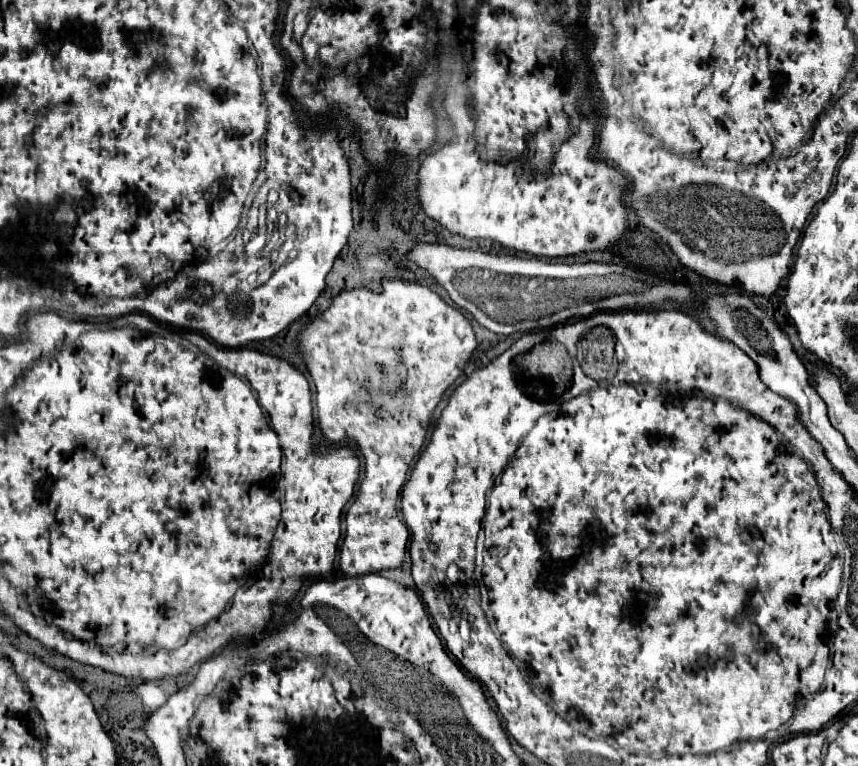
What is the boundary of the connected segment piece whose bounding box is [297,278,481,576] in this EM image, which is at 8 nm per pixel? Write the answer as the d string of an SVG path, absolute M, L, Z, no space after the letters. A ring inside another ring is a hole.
M383 278L383 290L379 294L363 286L353 288L351 292L343 290L333 298L331 306L325 312L309 320L297 334L301 358L317 388L317 420L321 434L353 434L351 440L355 440L357 448L365 458L365 478L359 486L353 504L345 514L347 536L339 558L339 570L345 576L363 576L369 572L381 572L403 566L409 530L397 512L397 504L401 500L401 486L405 484L411 462L415 460L425 442L435 406L439 404L443 392L463 374L471 354L479 346L481 324L469 312L461 310L449 298L447 290L437 283L443 292L401 278ZM351 402L366 402L370 406L382 402L385 409L400 409L405 406L397 420L387 420L389 414L381 412L385 424L393 422L393 426L379 426L375 414L359 412L351 406Z

